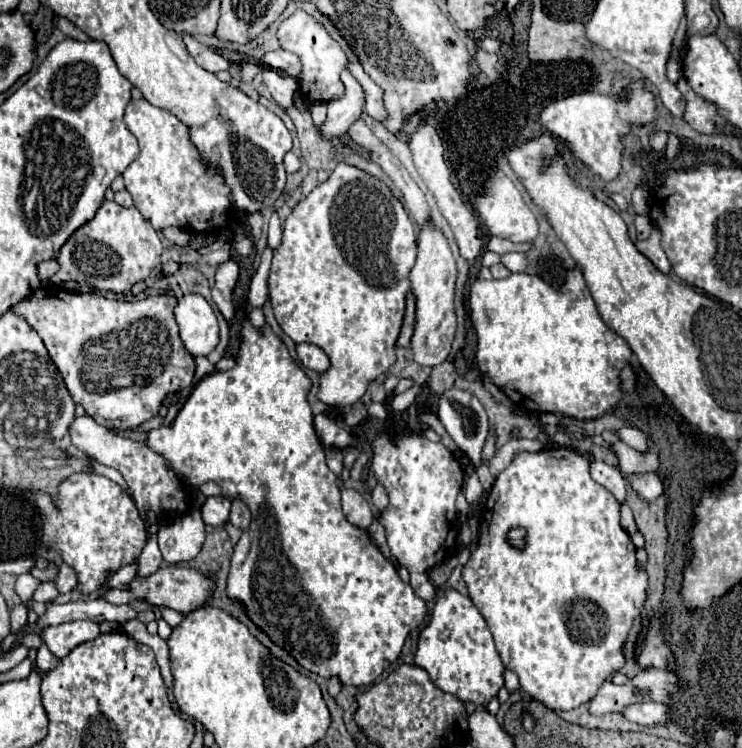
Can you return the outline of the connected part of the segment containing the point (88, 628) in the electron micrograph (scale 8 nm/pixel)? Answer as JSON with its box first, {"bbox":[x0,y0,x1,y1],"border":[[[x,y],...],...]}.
{"bbox":[42,621,100,657],"border":[[[72,621],[72,623],[62,623],[62,625],[54,625],[48,627],[42,637],[46,647],[50,649],[50,653],[54,653],[56,657],[66,657],[76,645],[96,639],[100,635],[98,623],[92,621]]]}

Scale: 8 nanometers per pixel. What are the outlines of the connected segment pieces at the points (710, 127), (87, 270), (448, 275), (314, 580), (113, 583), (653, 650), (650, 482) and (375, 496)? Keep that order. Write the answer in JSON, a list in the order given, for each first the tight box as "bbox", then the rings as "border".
[{"bbox":[678,77,726,133],"border":[[[680,77],[678,81],[678,91],[686,97],[688,105],[686,105],[686,113],[684,113],[684,119],[700,133],[718,133],[716,131],[716,125],[720,123],[726,123],[726,119],[722,119],[718,113],[716,113],[716,107],[712,107],[712,103],[706,103],[704,99],[700,99],[692,87],[688,85],[688,81],[684,77]]]},{"bbox":[56,201,160,293],"border":[[[104,201],[96,215],[76,229],[58,251],[56,261],[60,271],[56,273],[56,281],[76,281],[96,291],[122,293],[134,283],[144,281],[160,263],[160,255],[160,237],[136,207],[122,207],[114,201]]]},{"bbox":[410,223,456,367],"border":[[[430,223],[428,227],[424,227],[424,231],[420,231],[418,259],[410,271],[412,293],[416,297],[416,325],[410,349],[414,353],[414,361],[424,367],[440,365],[450,355],[450,345],[456,331],[454,281],[456,281],[456,263],[448,247],[448,241],[442,235],[442,231]]]},{"bbox":[146,317,426,685],"border":[[[246,317],[242,321],[242,331],[240,331],[240,349],[238,349],[238,357],[236,357],[236,367],[224,371],[224,373],[212,373],[206,375],[190,393],[186,405],[180,409],[180,413],[176,415],[176,419],[168,425],[168,427],[158,427],[146,433],[146,445],[162,455],[168,461],[168,469],[174,471],[178,477],[182,477],[182,481],[190,483],[190,485],[200,485],[204,481],[214,481],[220,489],[222,495],[228,499],[240,499],[244,503],[248,503],[248,509],[252,513],[252,523],[250,523],[250,537],[248,531],[242,533],[240,541],[236,543],[234,549],[234,557],[232,557],[232,565],[230,565],[230,575],[228,575],[228,597],[232,599],[240,599],[246,609],[250,619],[264,631],[270,635],[270,639],[284,647],[286,651],[290,651],[296,661],[312,671],[318,673],[326,679],[330,677],[340,677],[344,685],[370,685],[376,677],[382,675],[382,671],[386,667],[390,667],[400,651],[402,645],[408,637],[408,633],[412,629],[416,629],[424,615],[426,615],[426,603],[412,591],[412,587],[408,583],[404,583],[398,577],[398,571],[394,569],[394,565],[376,549],[376,545],[372,543],[370,535],[364,529],[358,529],[356,525],[348,523],[348,519],[344,517],[342,509],[340,509],[340,489],[338,489],[338,477],[328,469],[326,459],[324,459],[324,449],[318,441],[318,435],[314,431],[314,423],[312,423],[312,409],[308,405],[308,391],[312,389],[312,381],[310,377],[304,373],[304,369],[290,357],[286,345],[280,341],[280,337],[270,329],[270,325],[266,323],[264,327],[256,329],[250,319]]]},{"bbox":[108,563,136,589],"border":[[[136,563],[134,565],[124,565],[120,567],[108,581],[108,589],[130,589],[130,581],[136,577]]]},{"bbox":[638,621,672,669],"border":[[[654,621],[650,625],[648,637],[644,641],[644,649],[638,655],[638,663],[642,667],[656,667],[656,669],[666,669],[668,667],[668,659],[672,657],[672,651],[666,647],[664,639],[662,639],[662,631],[660,631],[662,623]]]},{"bbox":[626,471,662,501],"border":[[[656,471],[650,473],[632,473],[626,477],[632,491],[642,497],[644,501],[654,501],[662,495],[662,481]]]},{"bbox":[372,485,388,511],"border":[[[382,485],[374,487],[374,491],[372,491],[372,503],[376,505],[378,511],[384,511],[388,507],[388,495],[386,495],[386,491],[384,491]]]}]

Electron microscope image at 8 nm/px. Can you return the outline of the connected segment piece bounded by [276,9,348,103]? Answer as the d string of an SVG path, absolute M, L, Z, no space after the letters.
M298 9L286 21L280 23L276 37L280 47L292 51L300 57L302 73L298 75L298 91L310 103L328 103L332 99L340 99L344 95L344 83L340 81L340 71L348 65L348 57L338 41L330 37L330 33L320 25L312 15Z

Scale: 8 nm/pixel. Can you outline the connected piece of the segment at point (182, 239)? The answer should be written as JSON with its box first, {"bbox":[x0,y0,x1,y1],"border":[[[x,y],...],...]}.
{"bbox":[162,227,190,247],"border":[[[166,227],[162,233],[164,233],[164,237],[166,237],[168,241],[172,241],[172,243],[176,243],[176,245],[180,245],[180,247],[188,247],[190,233],[188,233],[186,229],[182,229],[182,227]]]}

